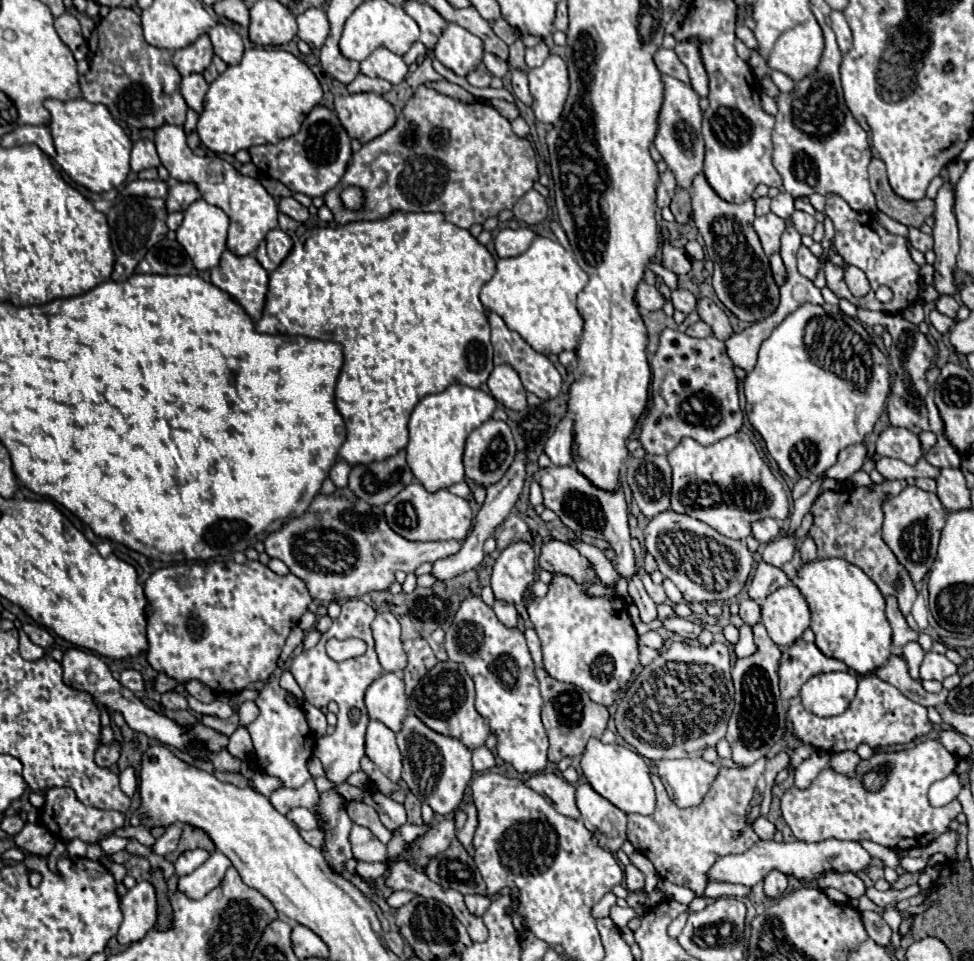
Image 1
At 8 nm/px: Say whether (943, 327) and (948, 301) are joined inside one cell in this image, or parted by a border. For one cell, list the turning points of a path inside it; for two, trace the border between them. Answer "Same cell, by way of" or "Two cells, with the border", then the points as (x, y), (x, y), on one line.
Two cells, with the border (936, 309), (938, 309), (942, 314), (945, 314), (946, 316), (949, 316), (953, 319)

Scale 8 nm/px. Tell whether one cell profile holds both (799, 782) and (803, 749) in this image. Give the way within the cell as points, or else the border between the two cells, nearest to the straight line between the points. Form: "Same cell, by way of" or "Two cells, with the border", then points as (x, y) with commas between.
Two cells, with the border (795, 769), (798, 768), (798, 766), (800, 766), (800, 764), (804, 760), (807, 760), (813, 753), (816, 752)

